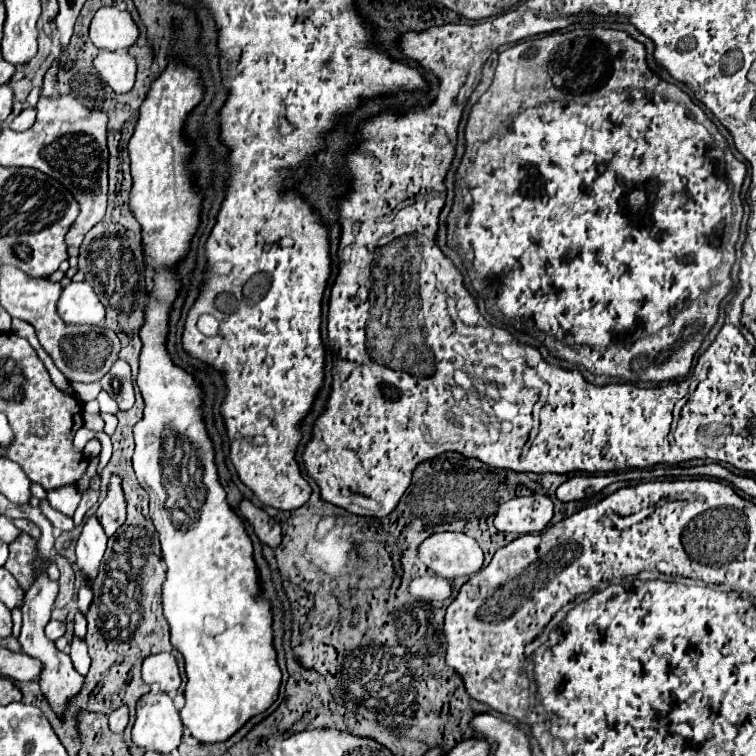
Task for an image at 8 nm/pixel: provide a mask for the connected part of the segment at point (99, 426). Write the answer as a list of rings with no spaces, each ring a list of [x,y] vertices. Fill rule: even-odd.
[[[84,414],[84,426],[88,430],[94,430],[94,432],[102,432],[104,430],[104,420],[100,418],[100,414]]]

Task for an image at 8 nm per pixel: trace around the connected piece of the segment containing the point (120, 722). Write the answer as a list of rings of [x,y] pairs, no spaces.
[[[122,706],[122,708],[114,710],[112,714],[108,714],[108,728],[110,728],[112,732],[122,734],[124,728],[126,728],[126,724],[128,724],[128,708]]]

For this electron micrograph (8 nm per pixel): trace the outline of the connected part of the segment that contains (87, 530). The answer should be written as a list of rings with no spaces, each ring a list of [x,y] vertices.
[[[90,516],[84,522],[84,528],[82,528],[78,544],[76,544],[78,566],[82,568],[82,574],[90,580],[98,574],[98,566],[102,562],[106,542],[108,542],[108,536],[106,536],[102,524],[98,522],[96,516]]]

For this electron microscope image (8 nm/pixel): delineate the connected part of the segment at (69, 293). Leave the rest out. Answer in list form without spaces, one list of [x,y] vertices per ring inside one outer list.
[[[72,282],[62,290],[58,300],[58,314],[64,324],[94,326],[104,320],[104,306],[88,282]]]

